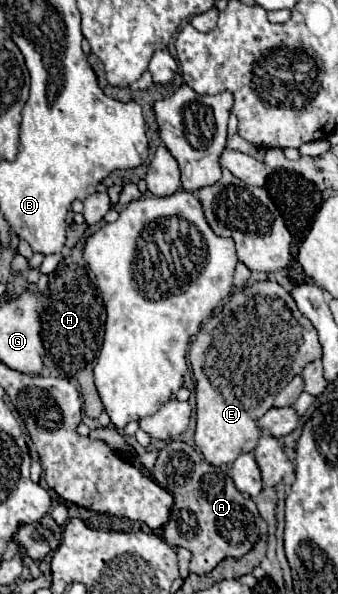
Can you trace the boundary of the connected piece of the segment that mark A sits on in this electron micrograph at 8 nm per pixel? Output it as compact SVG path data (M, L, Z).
M169 441L159 449L153 479L173 495L169 521L163 527L163 539L171 547L185 547L191 551L189 573L205 577L223 559L243 559L259 541L261 517L255 503L243 497L231 477L201 459L199 451L183 441Z

